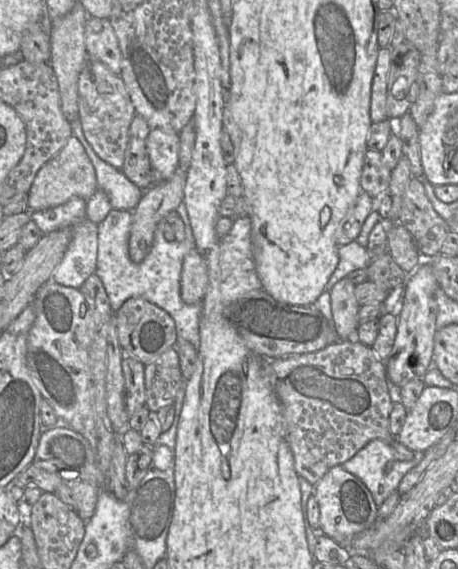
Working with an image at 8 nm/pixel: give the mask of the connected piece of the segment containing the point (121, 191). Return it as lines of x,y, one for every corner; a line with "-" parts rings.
80,119
71,123
72,133
84,146
96,173
98,189
109,197
112,209
133,211
139,204
144,191
139,189
123,173
103,161
85,138

